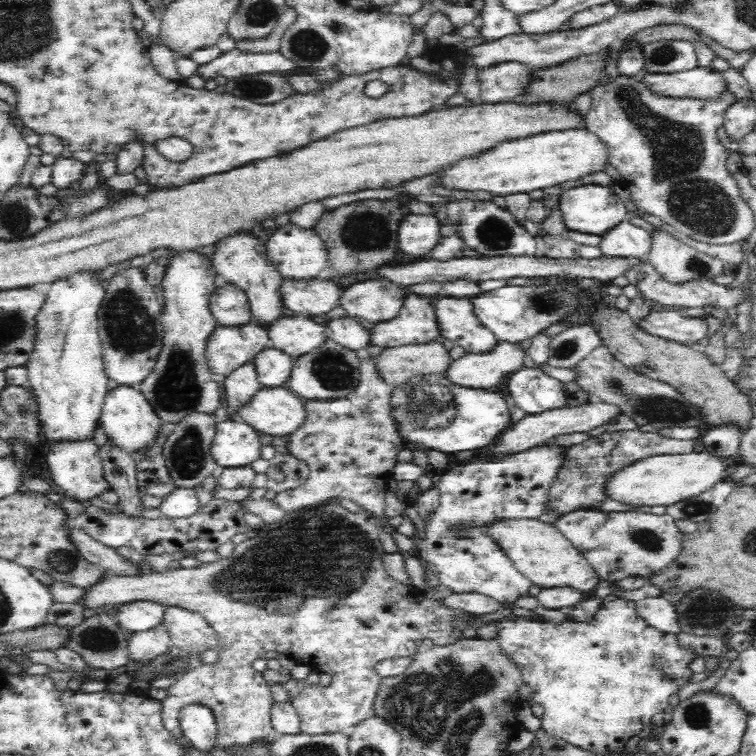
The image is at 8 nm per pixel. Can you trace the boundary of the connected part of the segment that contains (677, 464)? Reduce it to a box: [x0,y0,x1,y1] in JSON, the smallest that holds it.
[608,450,733,506]

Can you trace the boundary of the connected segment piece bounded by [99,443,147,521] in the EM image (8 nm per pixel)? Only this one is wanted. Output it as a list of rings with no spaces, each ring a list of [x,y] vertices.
[[[106,443],[99,451],[103,458],[104,476],[121,502],[119,512],[128,519],[145,521],[142,494],[136,478],[136,458],[122,454],[110,447],[110,443]]]

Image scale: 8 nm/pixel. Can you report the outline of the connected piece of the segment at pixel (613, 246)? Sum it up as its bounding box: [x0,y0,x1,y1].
[600,219,654,262]

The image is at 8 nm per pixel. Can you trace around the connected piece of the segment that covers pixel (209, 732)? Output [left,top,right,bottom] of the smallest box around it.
[180,703,216,752]

